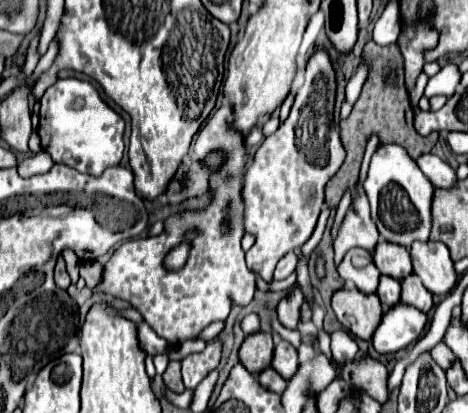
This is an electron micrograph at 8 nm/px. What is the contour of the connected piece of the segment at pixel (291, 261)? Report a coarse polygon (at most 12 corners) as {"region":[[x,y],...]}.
{"region":[[284,255],[276,265],[274,279],[286,279],[294,273],[296,255]]}

